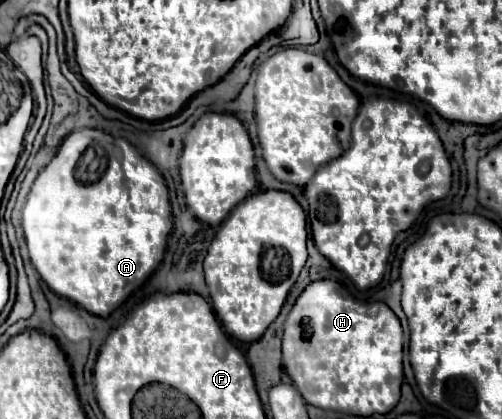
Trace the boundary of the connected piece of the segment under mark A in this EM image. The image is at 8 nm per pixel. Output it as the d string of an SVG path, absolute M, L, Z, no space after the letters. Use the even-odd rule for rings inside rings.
M81 127L79 131L73 131L65 137L57 155L51 159L51 163L35 179L35 183L29 191L27 203L23 207L23 213L21 213L21 225L25 231L25 241L27 241L31 263L39 271L41 279L49 285L49 289L53 289L61 297L75 301L77 305L85 307L93 315L107 317L107 315L111 315L111 311L115 311L127 299L134 289L140 287L161 263L163 253L165 253L165 245L167 245L167 235L171 231L171 203L169 203L168 189L165 187L161 173L143 155L139 155L137 149L129 141L122 137L113 137L113 134L107 131L107 127L105 129Z

